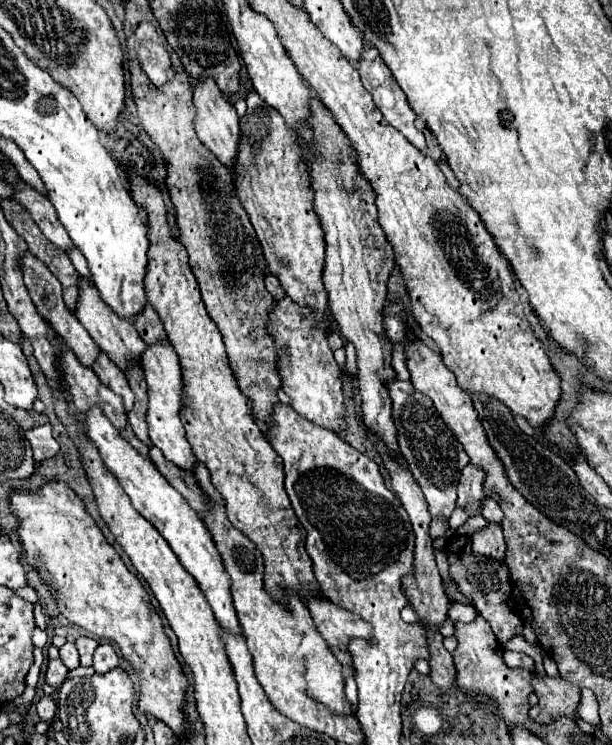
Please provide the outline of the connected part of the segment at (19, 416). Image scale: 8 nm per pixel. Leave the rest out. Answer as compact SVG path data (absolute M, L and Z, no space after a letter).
M18 411L18 413L10 413L10 415L12 415L14 421L20 423L22 429L32 429L32 427L36 427L36 425L48 423L48 417L46 417L44 413L38 415L38 413L34 413L34 411Z

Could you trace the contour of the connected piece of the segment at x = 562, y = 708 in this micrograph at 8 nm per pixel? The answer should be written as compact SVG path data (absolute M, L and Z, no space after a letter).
M532 671L532 687L538 695L538 704L530 710L530 718L538 723L552 723L558 717L576 717L576 707L580 701L580 689L562 679L562 677L548 677Z

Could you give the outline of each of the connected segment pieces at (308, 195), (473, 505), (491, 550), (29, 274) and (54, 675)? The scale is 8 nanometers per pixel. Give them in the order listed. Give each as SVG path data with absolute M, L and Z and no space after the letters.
M256 93L246 97L246 105L248 111L240 119L238 155L230 169L234 195L246 209L268 269L280 279L286 295L296 303L314 307L320 319L330 321L328 295L322 285L324 233L312 209L312 191L308 189L308 173L302 161L304 151L296 143L296 133L286 127L282 115Z
M466 467L460 483L458 483L458 501L456 505L464 507L470 515L478 509L480 499L486 497L483 493L484 473L476 467Z
M488 523L480 531L476 531L470 537L470 543L472 543L474 553L504 561L506 543L504 543L504 537L502 537L502 527L498 523Z
M26 251L26 253L22 255L22 259L18 259L18 263L20 263L20 269L22 269L22 273L24 273L26 289L28 289L30 297L32 297L36 309L38 309L38 315L40 315L44 321L48 321L48 323L56 329L56 333L74 349L74 353L78 355L78 359L82 361L82 365L90 367L90 365L94 363L96 355L100 353L100 349L98 349L98 345L92 341L92 337L88 335L88 331L82 327L82 323L80 323L80 321L72 315L72 311L66 307L66 303L64 303L64 299L62 299L62 287L60 287L58 279L56 279L56 277L48 271L48 267L46 267L36 255L32 255L30 251Z
M50 645L48 649L48 671L46 671L46 683L52 685L52 687L60 687L66 679L66 665L62 663L60 655L58 655L58 649L54 645Z

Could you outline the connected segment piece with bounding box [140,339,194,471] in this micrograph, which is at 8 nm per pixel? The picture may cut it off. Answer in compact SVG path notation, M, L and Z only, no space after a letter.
M162 339L152 345L146 345L146 349L140 355L140 365L144 371L144 379L148 383L148 411L146 411L146 423L150 431L150 441L164 453L166 459L170 459L174 465L190 471L194 465L194 453L190 443L184 435L184 425L180 421L180 409L182 409L182 375L178 367L178 355L170 341Z

